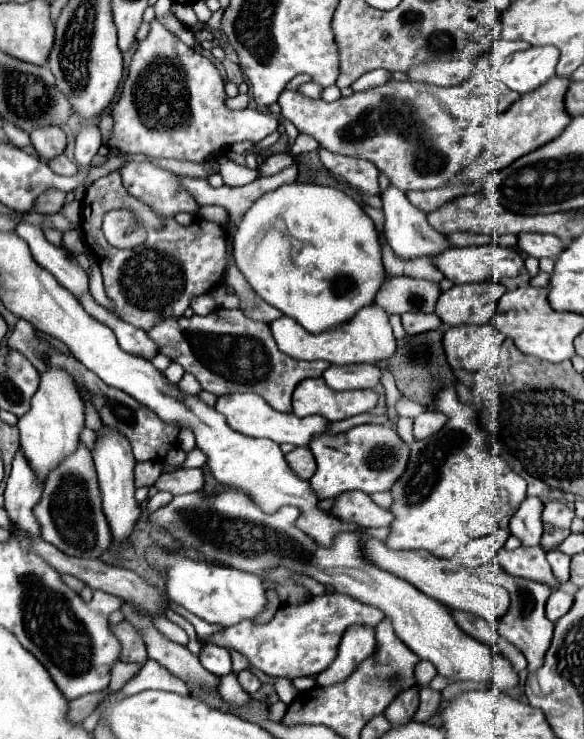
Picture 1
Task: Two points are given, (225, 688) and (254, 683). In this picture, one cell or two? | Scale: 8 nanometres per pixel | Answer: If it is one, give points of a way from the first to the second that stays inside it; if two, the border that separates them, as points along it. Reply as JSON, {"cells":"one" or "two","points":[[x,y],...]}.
{"cells":"two","points":[[237,673],[237,679],[240,683],[240,686],[244,689],[244,692],[247,693],[247,695],[251,695]]}

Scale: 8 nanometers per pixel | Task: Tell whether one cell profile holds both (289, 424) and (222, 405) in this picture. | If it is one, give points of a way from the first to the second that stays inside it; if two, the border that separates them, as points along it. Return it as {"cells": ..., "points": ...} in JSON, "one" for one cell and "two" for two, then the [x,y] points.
{"cells":"one","points":[[258,420]]}

